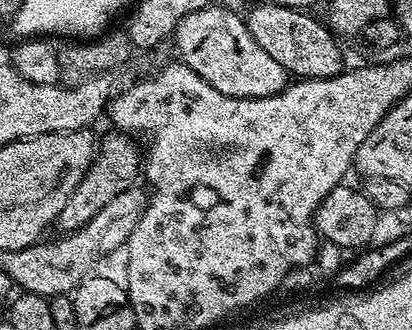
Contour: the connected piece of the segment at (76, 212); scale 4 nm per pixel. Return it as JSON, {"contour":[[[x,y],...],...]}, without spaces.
{"contour":[[[112,130],[105,140],[99,141],[95,160],[86,170],[82,182],[78,182],[78,186],[74,186],[74,194],[70,194],[70,198],[66,198],[66,206],[62,206],[62,210],[56,216],[55,227],[61,228],[59,231],[64,234],[86,227],[90,218],[94,218],[94,214],[98,214],[98,210],[102,210],[102,206],[106,206],[106,202],[111,202],[117,194],[122,194],[122,190],[133,187],[141,172],[141,145],[129,133]]]}

